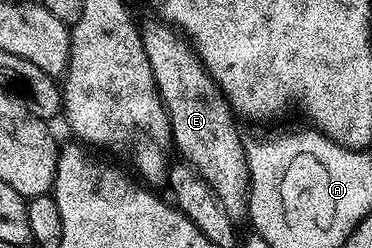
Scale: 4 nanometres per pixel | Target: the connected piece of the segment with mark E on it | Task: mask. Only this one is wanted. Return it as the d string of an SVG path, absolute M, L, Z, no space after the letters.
M165 22L143 24L145 58L153 70L159 97L171 123L173 148L184 161L194 168L213 190L221 202L225 214L235 222L247 216L247 196L251 192L251 179L247 165L248 145L235 125L236 113L227 101L226 94L219 88L207 69L199 63L199 55L190 43L174 27Z

